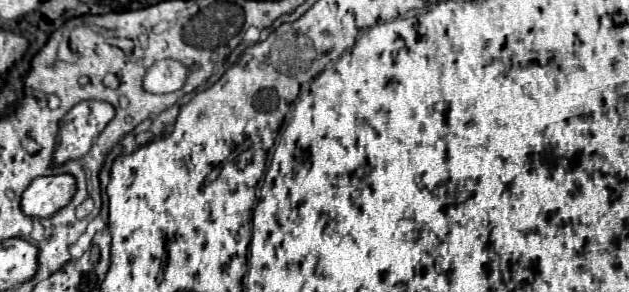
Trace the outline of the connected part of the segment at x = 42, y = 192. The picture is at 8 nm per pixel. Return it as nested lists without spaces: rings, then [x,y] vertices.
[[[69,173],[45,175],[31,181],[21,199],[21,209],[31,217],[49,217],[69,205],[77,191],[77,181]]]

